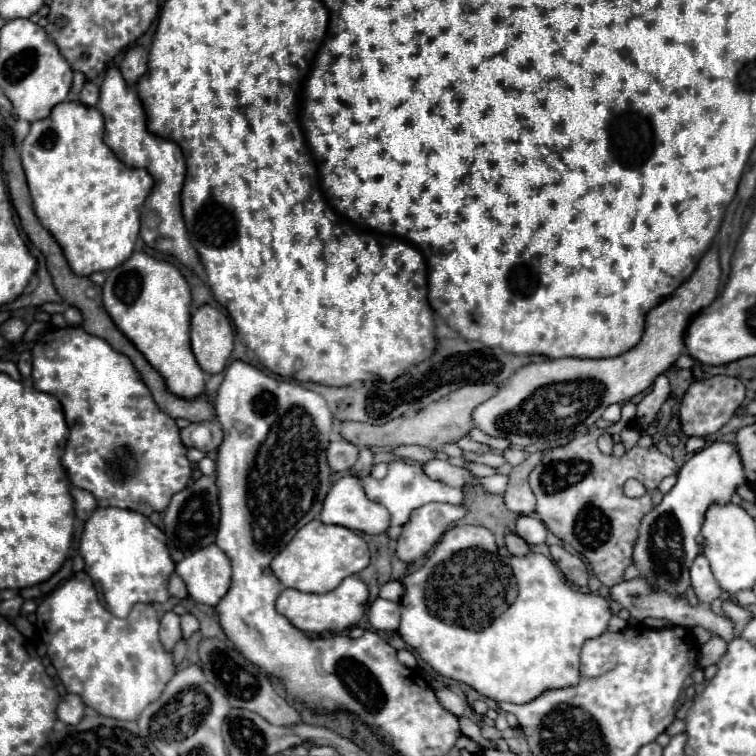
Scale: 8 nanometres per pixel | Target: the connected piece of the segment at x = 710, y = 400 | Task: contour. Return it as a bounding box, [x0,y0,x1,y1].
[679,376,745,438]

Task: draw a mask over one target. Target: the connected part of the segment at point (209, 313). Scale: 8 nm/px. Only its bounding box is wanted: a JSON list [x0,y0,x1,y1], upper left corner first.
[191,306,233,374]

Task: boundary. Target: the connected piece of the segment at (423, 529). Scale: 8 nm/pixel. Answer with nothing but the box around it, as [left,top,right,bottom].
[397,504,465,562]

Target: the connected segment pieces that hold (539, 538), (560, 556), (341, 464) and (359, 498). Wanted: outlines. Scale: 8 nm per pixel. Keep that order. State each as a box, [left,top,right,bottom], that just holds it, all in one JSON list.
[[515,516,547,546],[551,546,587,586],[327,440,359,472],[321,476,389,534]]

